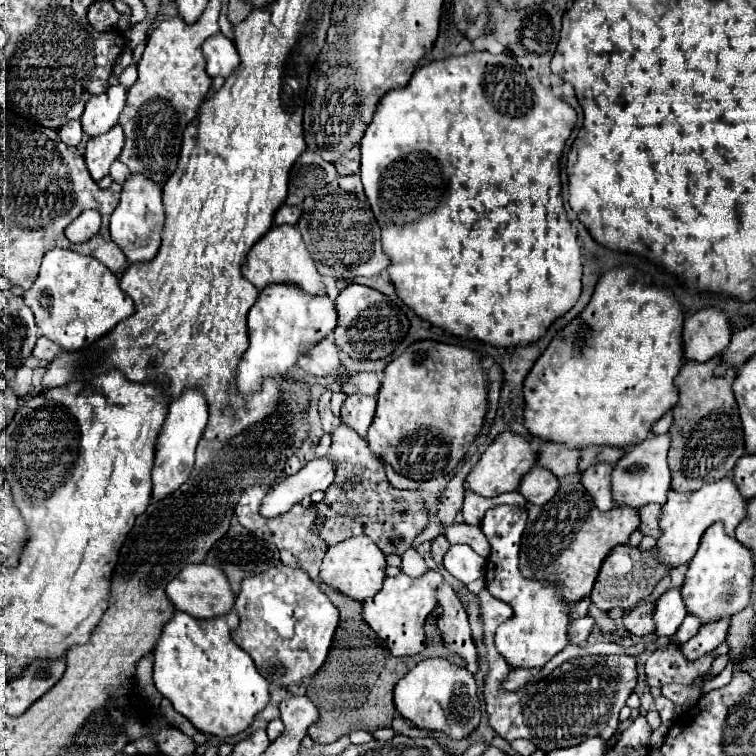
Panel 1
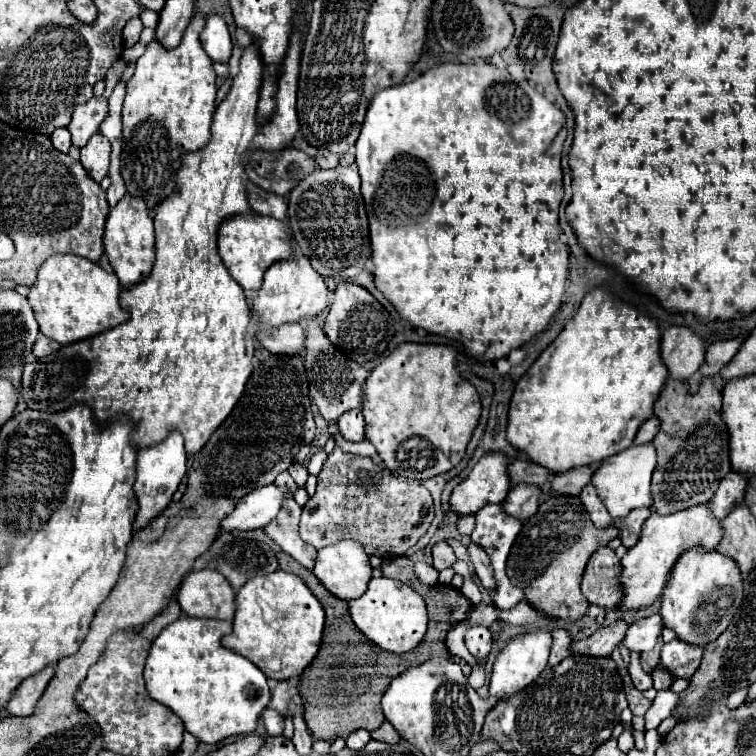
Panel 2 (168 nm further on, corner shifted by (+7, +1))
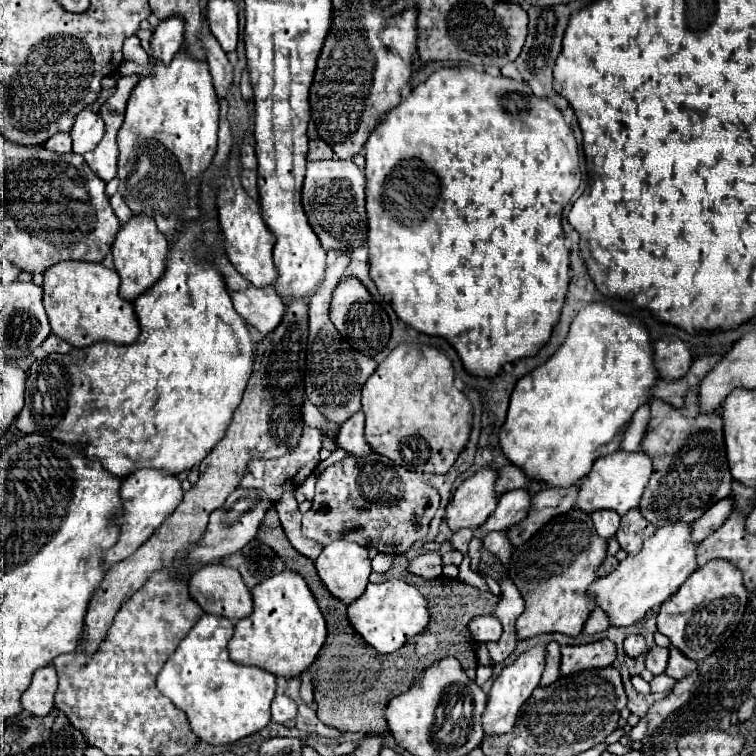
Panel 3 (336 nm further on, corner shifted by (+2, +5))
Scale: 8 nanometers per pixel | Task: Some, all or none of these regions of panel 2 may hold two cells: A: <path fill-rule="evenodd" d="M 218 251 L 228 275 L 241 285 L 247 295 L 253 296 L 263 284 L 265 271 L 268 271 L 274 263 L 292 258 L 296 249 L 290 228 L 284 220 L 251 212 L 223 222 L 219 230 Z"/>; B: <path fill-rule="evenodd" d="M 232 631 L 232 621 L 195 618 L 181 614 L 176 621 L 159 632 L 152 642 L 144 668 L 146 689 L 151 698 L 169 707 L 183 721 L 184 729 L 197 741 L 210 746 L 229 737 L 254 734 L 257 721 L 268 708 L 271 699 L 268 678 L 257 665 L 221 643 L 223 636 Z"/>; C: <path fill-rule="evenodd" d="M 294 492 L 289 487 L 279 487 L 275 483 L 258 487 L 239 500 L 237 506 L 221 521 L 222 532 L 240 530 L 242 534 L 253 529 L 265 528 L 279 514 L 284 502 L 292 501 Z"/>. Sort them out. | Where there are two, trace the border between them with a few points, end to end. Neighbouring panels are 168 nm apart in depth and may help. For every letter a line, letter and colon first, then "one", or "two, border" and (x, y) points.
A: one
B: one
C: one

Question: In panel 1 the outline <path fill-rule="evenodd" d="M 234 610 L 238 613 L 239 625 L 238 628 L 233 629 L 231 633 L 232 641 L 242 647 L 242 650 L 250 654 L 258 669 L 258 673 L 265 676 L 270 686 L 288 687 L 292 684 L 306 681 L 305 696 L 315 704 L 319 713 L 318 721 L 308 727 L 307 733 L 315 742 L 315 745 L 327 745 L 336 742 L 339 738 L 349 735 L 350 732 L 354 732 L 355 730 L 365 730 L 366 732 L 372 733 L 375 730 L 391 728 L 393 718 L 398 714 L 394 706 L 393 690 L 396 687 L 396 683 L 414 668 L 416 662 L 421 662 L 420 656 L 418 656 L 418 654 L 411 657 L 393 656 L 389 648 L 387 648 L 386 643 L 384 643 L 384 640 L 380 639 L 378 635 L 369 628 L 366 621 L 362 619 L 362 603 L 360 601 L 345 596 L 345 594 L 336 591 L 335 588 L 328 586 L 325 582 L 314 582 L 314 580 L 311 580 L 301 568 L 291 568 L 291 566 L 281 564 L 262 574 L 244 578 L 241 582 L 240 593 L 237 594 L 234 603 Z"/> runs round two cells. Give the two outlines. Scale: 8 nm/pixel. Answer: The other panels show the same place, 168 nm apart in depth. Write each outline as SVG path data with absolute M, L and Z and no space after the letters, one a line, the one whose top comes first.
M284 564L244 578L234 610L238 613L239 625L231 633L232 641L250 654L258 673L265 676L270 686L277 687L298 684L316 674L328 657L339 622L338 608L319 588L319 583L311 580L301 568L291 568Z
M319 581L319 588L338 608L339 622L326 661L314 676L306 680L305 696L315 704L319 713L318 721L308 727L307 735L315 745L327 745L355 730L372 733L391 728L393 718L398 714L394 706L393 690L416 662L421 662L420 656L393 656L384 640L362 619L360 601L345 596L325 582Z

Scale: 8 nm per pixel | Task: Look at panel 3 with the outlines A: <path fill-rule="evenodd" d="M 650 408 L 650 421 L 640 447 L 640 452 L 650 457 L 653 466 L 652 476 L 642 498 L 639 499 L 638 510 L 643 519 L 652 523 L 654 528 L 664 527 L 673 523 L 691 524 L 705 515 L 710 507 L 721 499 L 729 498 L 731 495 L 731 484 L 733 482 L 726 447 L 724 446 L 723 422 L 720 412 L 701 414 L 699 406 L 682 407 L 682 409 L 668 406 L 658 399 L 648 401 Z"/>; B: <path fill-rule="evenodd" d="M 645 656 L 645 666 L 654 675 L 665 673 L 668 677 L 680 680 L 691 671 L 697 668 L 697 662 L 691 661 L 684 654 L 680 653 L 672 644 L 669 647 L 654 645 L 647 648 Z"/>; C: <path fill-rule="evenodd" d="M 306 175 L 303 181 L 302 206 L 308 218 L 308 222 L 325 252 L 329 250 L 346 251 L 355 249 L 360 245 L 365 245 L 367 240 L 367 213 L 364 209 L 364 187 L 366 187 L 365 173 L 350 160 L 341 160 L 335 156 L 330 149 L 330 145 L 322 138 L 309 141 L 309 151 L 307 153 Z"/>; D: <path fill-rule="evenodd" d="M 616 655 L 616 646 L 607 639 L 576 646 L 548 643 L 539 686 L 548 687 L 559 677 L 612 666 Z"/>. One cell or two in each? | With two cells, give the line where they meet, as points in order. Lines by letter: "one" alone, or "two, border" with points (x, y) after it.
A: one
B: two, border (669, 647), (667, 660), (665, 672)
C: two, border (335, 157), (321, 159), (307, 161)
D: two, border (561, 646), (559, 650), (559, 676)

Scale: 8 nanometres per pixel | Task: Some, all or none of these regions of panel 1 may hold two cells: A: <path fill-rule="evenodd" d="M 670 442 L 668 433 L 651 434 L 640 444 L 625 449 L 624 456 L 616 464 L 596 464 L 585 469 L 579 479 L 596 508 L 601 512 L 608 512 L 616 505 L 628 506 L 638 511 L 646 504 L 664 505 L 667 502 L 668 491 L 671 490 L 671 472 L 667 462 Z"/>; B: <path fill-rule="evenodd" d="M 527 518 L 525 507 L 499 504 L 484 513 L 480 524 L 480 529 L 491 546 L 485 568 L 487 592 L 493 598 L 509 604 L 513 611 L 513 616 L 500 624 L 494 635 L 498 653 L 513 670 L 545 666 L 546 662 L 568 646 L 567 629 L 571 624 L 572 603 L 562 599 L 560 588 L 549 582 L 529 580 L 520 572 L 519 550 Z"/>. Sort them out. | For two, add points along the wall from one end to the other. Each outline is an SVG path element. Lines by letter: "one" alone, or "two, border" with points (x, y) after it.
A: two, border (613, 465), (610, 475), (610, 488), (614, 505)
B: one

